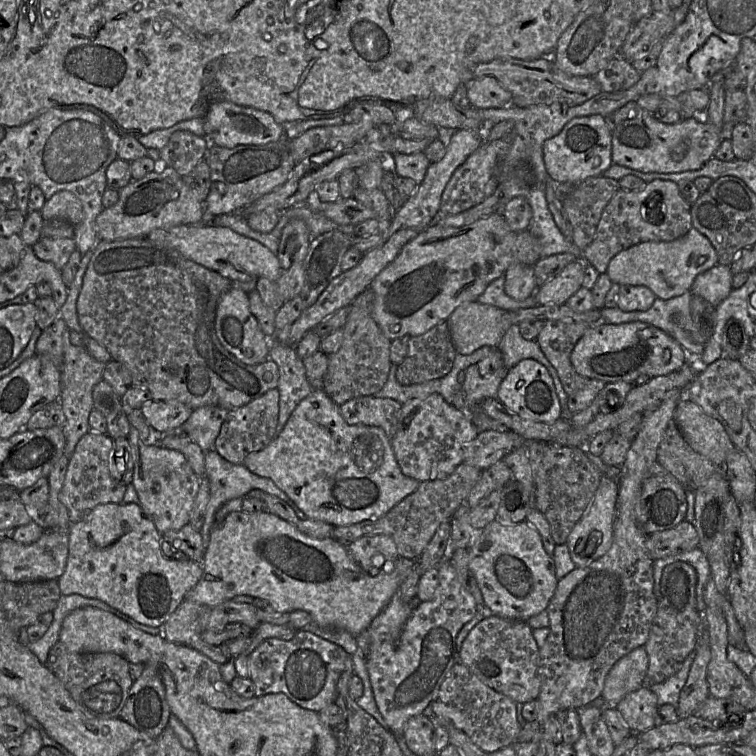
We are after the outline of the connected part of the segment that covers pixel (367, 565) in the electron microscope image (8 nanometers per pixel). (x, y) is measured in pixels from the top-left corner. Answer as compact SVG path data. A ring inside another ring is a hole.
M387 535L362 536L346 545L355 562L373 576L391 570L393 562L399 557L395 542Z

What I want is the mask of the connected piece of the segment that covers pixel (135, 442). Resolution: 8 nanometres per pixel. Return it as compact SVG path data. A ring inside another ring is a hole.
M133 429L127 439L134 461L132 484L143 512L153 520L160 533L181 529L191 520L200 477L195 474L182 452L142 442L137 429Z

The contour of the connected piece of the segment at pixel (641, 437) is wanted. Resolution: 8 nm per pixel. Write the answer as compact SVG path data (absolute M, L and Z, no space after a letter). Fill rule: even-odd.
M674 388L658 405L643 413L640 429L632 439L618 478L614 479L618 485L618 496L609 550L587 566L576 566L558 580L546 609L550 633L538 657L541 687L537 698L537 718L522 726L515 744L532 740L536 733L541 732L546 720L560 711L602 701L605 680L612 667L648 640L658 603L654 595L654 560L646 547L648 536L636 523L636 503L643 480L657 459L658 446L681 400L682 389Z

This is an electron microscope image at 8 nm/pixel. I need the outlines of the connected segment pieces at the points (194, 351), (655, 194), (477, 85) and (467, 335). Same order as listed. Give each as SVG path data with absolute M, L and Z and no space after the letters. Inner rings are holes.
M147 238L116 241L98 240L83 278L77 299L82 331L128 368L132 385L146 388L155 401L178 401L192 410L217 406L227 410L242 407L278 387L277 364L267 361L249 365L226 350L215 330L220 298L233 287L232 280L192 260L176 249Z
M653 180L642 190L620 189L605 207L593 241L582 250L582 255L601 274L610 260L620 251L636 244L676 240L693 227L691 205L682 197L677 183Z
M493 76L473 78L467 84L470 104L475 108L502 108L512 105L512 95Z
M478 301L464 302L447 319L457 353L470 355L483 346L497 347L512 325L510 312Z

